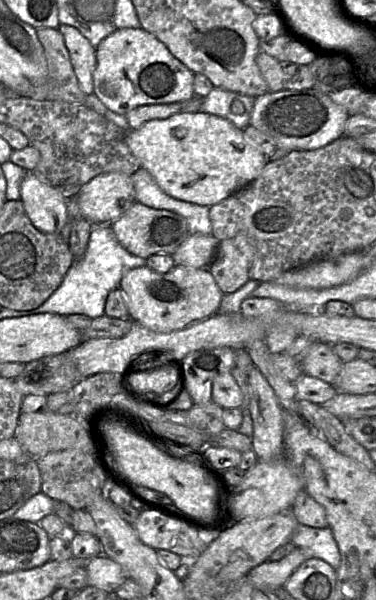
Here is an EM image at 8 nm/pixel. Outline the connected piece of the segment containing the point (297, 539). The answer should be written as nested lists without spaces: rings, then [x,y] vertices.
[[[298,525],[293,532],[290,542],[297,547],[306,549],[310,557],[322,559],[337,570],[341,563],[338,544],[329,527],[314,528]]]

